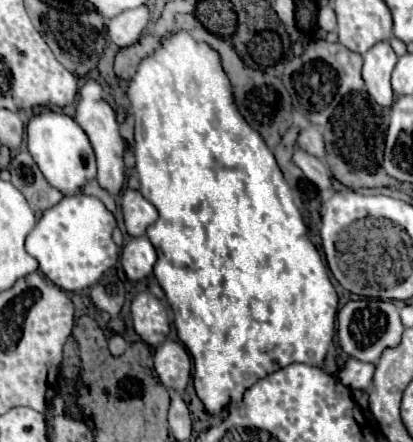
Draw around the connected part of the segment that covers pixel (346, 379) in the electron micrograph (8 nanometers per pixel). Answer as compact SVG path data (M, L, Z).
M350 357L340 369L338 379L350 389L368 389L372 385L374 369L376 369L374 363L366 363L356 357Z

